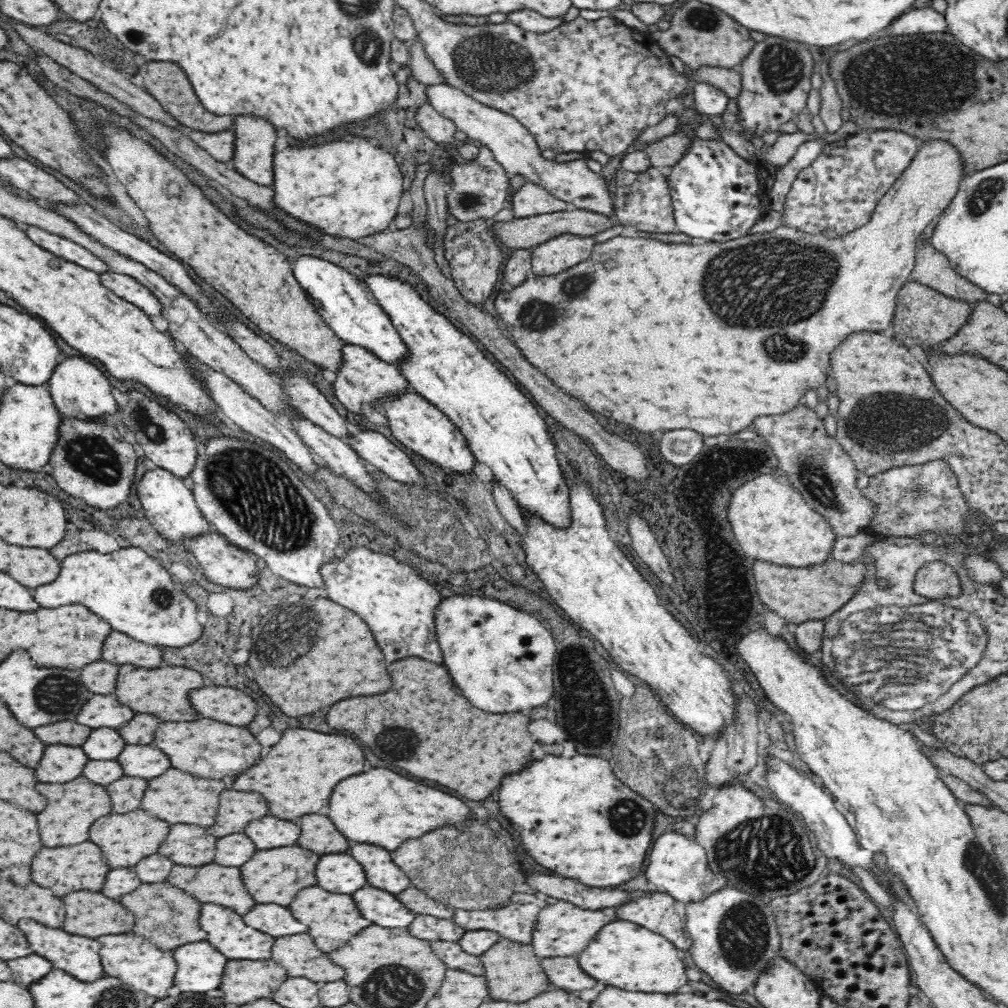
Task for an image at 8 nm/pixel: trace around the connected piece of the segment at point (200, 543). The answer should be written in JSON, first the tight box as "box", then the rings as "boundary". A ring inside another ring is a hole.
{"box":[185,529,260,590],"boundary":[[[212,529],[209,533],[192,537],[185,545],[192,554],[192,560],[204,572],[210,582],[238,590],[256,586],[260,573],[256,565],[258,557],[252,552],[230,543],[218,531]]]}

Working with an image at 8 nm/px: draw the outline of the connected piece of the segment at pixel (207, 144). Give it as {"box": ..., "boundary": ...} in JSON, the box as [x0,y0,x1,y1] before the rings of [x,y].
{"box":[188,129,236,162],"boundary":[[[191,129],[188,136],[220,162],[228,162],[234,156],[234,140],[236,137],[234,137],[233,130],[207,133]]]}

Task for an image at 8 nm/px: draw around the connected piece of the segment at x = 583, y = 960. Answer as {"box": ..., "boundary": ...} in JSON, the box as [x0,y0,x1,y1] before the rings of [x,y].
{"box":[578,918,688,994],"boundary":[[[616,918],[616,922],[606,924],[598,932],[596,940],[588,944],[588,948],[580,954],[578,962],[588,976],[602,980],[604,984],[612,984],[632,992],[672,994],[688,982],[684,962],[678,958],[678,954],[681,952],[675,944],[661,934],[628,920]]]}

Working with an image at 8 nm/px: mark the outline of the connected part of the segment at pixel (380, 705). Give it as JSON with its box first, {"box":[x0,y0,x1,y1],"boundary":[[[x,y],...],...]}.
{"box":[326,656,536,800],"boundary":[[[408,656],[404,660],[392,662],[388,666],[388,672],[392,676],[392,688],[386,694],[368,696],[368,700],[360,700],[360,696],[340,700],[328,710],[326,722],[332,728],[352,730],[368,744],[368,748],[372,748],[378,758],[396,764],[414,776],[454,788],[470,800],[484,800],[500,784],[504,774],[520,772],[528,764],[536,740],[528,732],[528,718],[522,712],[488,714],[480,712],[478,708],[472,708],[468,700],[462,698],[460,690],[454,686],[444,665],[417,656]]]}

